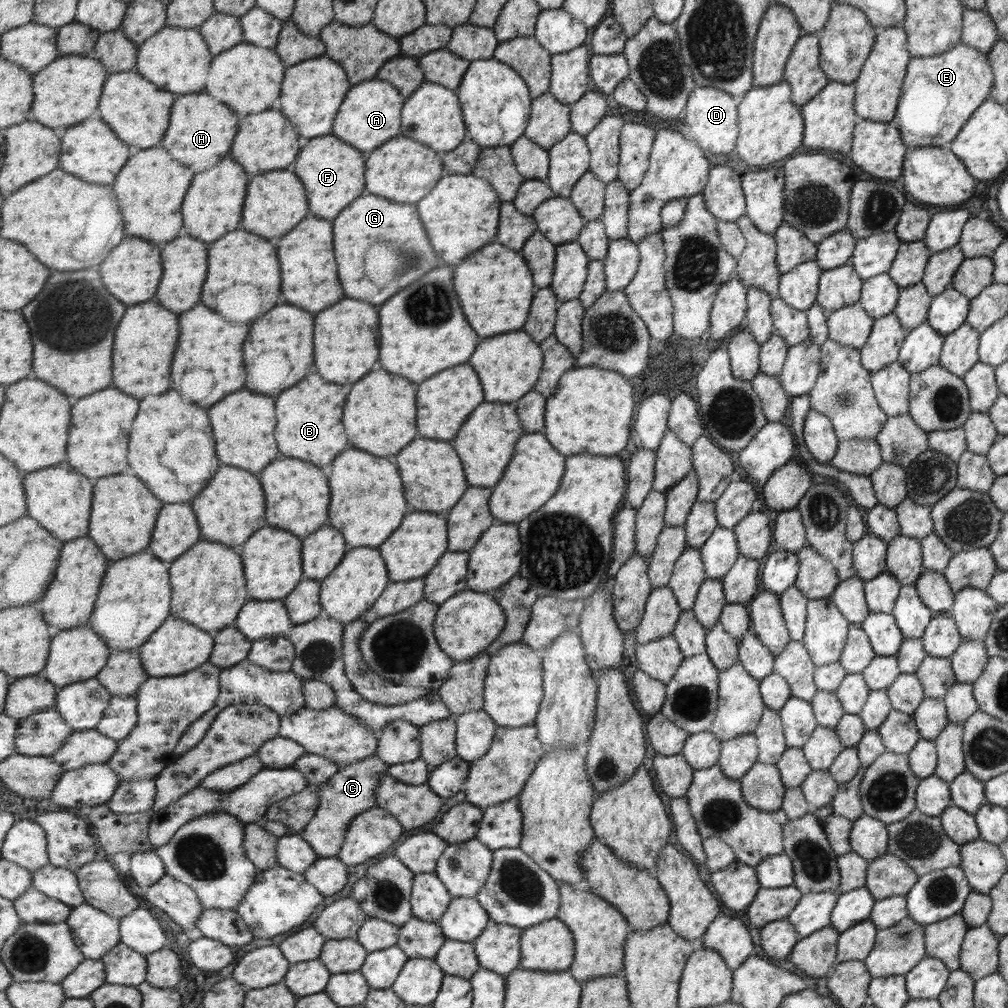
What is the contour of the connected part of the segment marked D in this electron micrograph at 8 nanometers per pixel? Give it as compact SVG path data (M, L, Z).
M697 86L688 100L685 130L703 150L706 150L712 156L730 154L730 152L736 150L739 133L737 105L736 97L724 90L715 87Z

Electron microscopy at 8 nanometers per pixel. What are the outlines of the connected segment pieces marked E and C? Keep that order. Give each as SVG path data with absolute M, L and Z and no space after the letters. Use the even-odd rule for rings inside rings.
M959 44L941 55L911 57L908 60L890 125L899 132L907 147L946 147L969 115L989 98L992 72L987 54Z
M376 754L363 760L349 763L332 776L320 789L320 808L316 816L309 822L306 829L300 835L316 850L323 858L336 857L345 844L348 828L354 818L361 813L378 806L376 792L382 780L382 774L388 772L390 765L383 762Z

